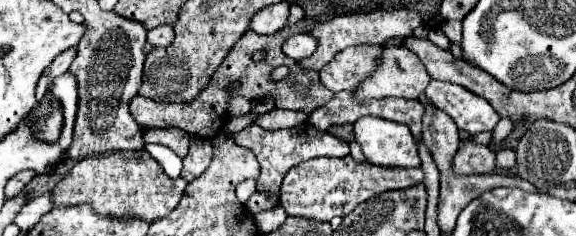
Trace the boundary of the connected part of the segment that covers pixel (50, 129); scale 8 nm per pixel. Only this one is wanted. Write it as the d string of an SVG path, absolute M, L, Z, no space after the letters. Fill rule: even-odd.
M54 102L52 114L46 118L46 122L42 122L42 124L38 126L38 134L40 134L44 140L54 142L54 140L58 138L58 134L60 134L60 128L62 128L62 112L60 112L58 102Z

